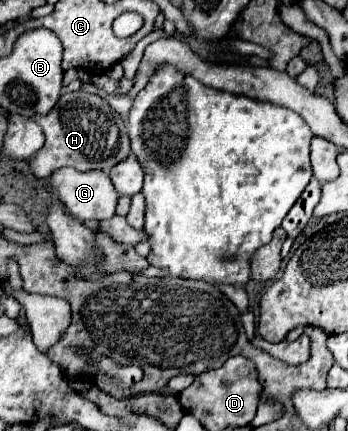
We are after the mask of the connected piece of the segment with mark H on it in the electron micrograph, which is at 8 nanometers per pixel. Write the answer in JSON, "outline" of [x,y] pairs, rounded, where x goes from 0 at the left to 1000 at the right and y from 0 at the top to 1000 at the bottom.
{"outline":[[[241,209],[184,213],[144,265],[103,265],[98,278],[132,316],[132,334],[86,371],[103,413],[144,413],[155,394],[184,385],[218,394],[316,394],[374,357],[374,320],[351,269],[305,232]]]}

